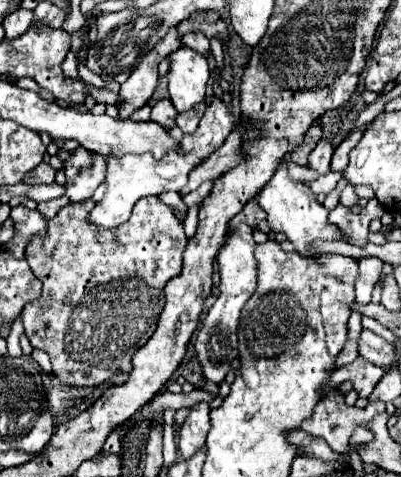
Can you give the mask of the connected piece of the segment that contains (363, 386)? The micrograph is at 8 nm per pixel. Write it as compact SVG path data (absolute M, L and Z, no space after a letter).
M357 357L351 364L343 366L334 371L321 390L327 391L337 388L343 381L351 381L353 389L357 391L359 397L369 397L373 387L377 385L379 377L383 377L383 369L369 363L363 357Z

